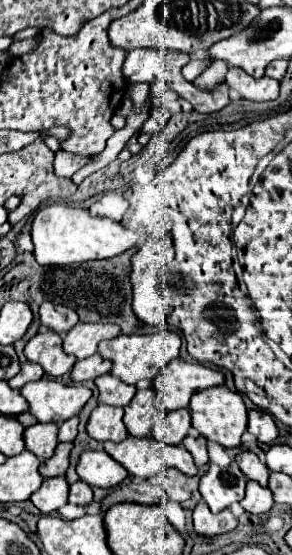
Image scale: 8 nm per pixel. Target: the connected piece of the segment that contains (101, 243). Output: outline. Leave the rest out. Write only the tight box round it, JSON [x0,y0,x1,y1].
[30,203,138,265]

